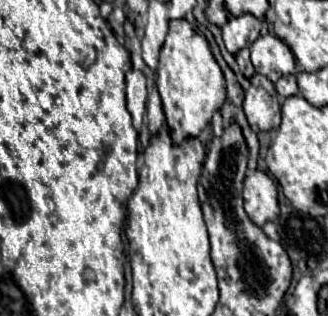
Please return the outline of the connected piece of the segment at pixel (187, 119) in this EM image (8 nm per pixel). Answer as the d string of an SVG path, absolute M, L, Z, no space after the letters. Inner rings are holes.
M186 19L170 21L170 33L160 49L156 87L162 97L166 125L170 127L170 133L174 133L174 141L198 137L210 123L212 113L222 107L226 97L224 75L212 55L208 39L202 33L196 33L194 25Z

